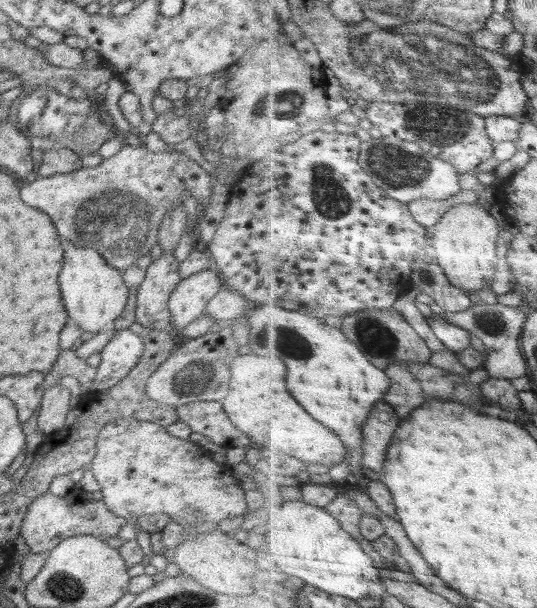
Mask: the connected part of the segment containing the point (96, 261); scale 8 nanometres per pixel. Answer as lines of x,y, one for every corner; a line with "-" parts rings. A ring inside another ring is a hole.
64,238
60,240
60,244
64,248
64,266
60,270
58,282
62,290
64,308
83,333
96,335
122,314
127,305
129,288
124,282
122,272
113,269
96,249
76,246

